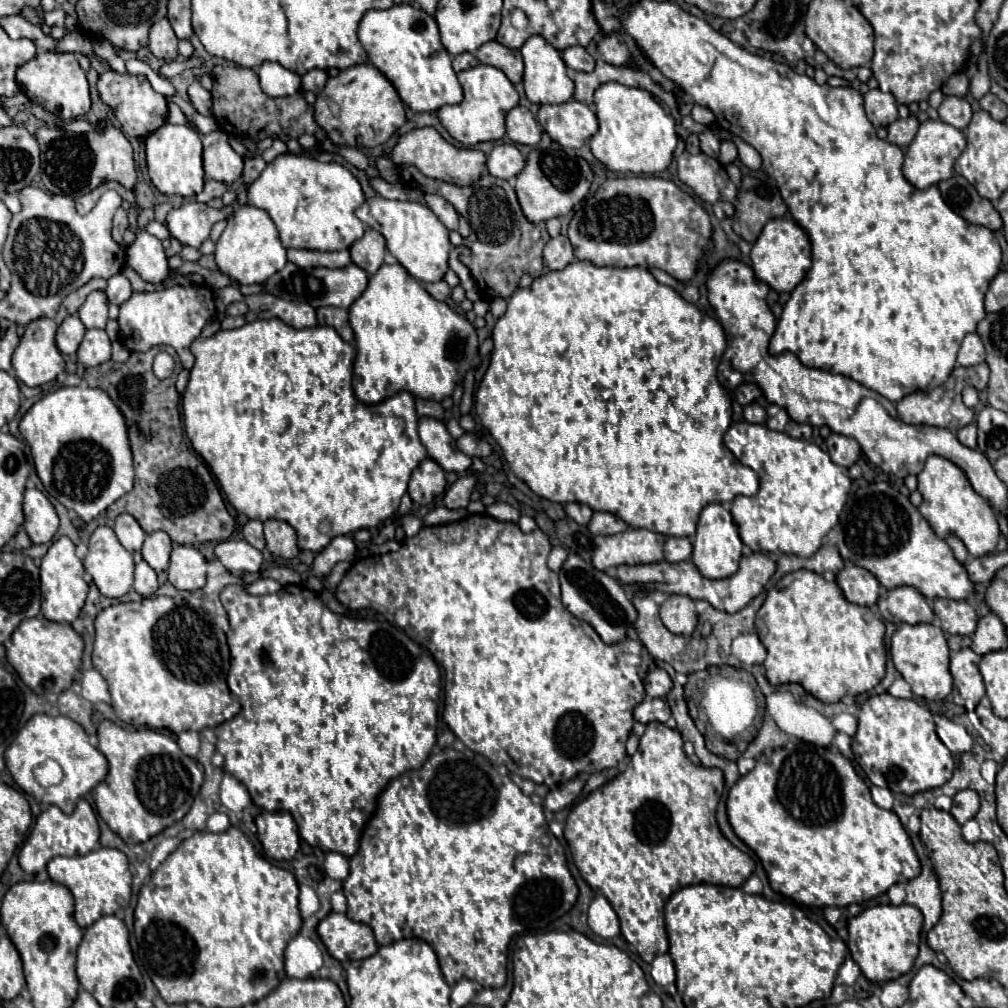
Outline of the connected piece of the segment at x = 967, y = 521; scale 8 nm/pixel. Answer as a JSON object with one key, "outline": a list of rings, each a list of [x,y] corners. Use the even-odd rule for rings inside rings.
{"outline":[[[930,455],[926,459],[924,469],[918,473],[918,491],[924,497],[918,509],[928,519],[930,527],[940,539],[946,539],[948,535],[956,535],[966,545],[972,557],[982,557],[996,549],[1000,535],[996,515],[988,505],[988,501],[972,489],[966,475],[952,461],[940,455]]]}

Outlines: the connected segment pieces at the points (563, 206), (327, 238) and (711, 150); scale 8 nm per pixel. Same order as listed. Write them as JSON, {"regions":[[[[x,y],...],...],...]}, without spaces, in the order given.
{"regions":[[[[532,149],[524,169],[516,177],[514,189],[524,215],[532,223],[540,223],[570,213],[574,205],[578,205],[586,197],[592,181],[594,173],[588,161],[584,161],[582,157],[570,157],[562,149]]],[[[284,153],[278,155],[262,175],[250,183],[248,187],[248,203],[262,207],[268,211],[270,219],[274,221],[282,245],[294,249],[314,249],[314,251],[342,251],[348,249],[356,239],[364,235],[364,223],[356,219],[354,211],[366,200],[358,179],[340,163],[320,163],[306,155],[292,155]]],[[[706,129],[706,131],[698,133],[698,137],[700,137],[700,149],[702,149],[702,153],[704,153],[704,155],[708,155],[708,157],[718,159],[720,139],[718,139],[710,129]]]]}

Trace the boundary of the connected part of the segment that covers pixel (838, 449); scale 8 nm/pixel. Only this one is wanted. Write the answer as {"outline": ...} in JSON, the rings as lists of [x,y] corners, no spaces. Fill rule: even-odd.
{"outline":[[[832,433],[828,439],[826,439],[826,445],[828,445],[828,455],[830,459],[834,459],[834,463],[842,465],[842,467],[850,467],[858,455],[860,455],[860,445],[856,439],[850,439],[846,435],[838,435],[838,433]]]}

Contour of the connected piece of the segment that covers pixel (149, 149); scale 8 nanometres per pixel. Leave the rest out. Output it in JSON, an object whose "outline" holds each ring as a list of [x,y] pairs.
{"outline":[[[164,123],[158,131],[146,137],[146,163],[152,185],[164,195],[188,197],[202,191],[204,169],[202,169],[202,141],[200,135],[188,125]]]}

